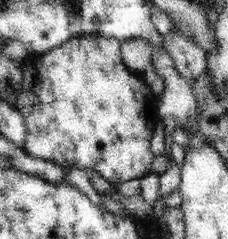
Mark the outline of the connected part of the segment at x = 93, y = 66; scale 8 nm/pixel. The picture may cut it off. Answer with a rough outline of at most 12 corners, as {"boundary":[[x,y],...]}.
{"boundary":[[79,36],[22,70],[22,147],[122,186],[150,174],[143,77]]}

